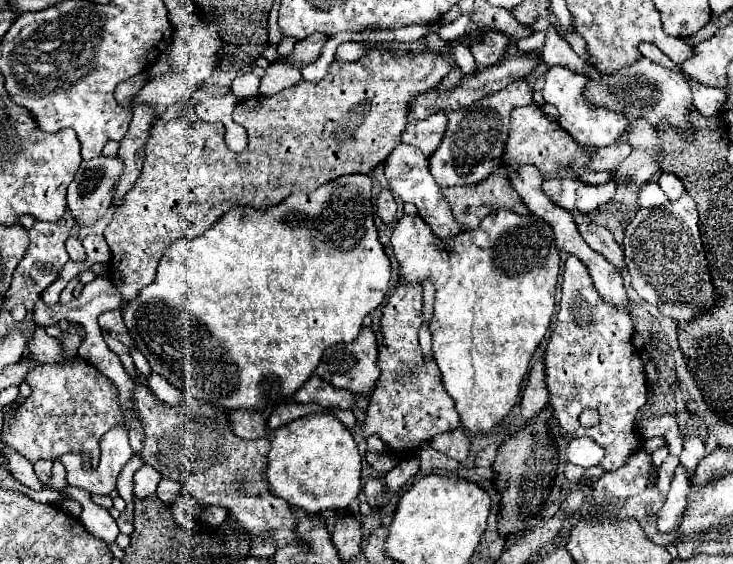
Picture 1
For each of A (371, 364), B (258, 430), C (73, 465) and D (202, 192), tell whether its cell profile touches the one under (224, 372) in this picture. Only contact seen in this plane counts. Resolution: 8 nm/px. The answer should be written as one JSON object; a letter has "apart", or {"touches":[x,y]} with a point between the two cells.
{"A":{"touches":[333,345]},"B":{"touches":[246,409]},"C":{"touches":[130,444]},"D":{"touches":[282,200]}}

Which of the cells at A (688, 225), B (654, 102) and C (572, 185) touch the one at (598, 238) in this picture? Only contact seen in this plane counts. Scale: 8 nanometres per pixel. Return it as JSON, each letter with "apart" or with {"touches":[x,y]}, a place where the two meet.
{"A":{"touches":[623,256]},"B":"apart","C":{"touches":[581,212]}}

